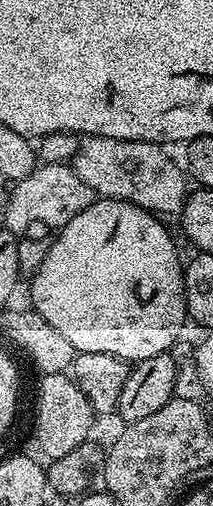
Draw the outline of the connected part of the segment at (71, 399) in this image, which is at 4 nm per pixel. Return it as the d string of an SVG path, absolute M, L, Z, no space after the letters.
M45 373L38 378L39 381L39 398L35 401L35 441L39 444L41 452L47 456L48 462L61 459L73 451L73 447L83 445L91 436L91 428L95 425L97 414L95 408L85 399L85 391L77 387L75 378L67 373Z

